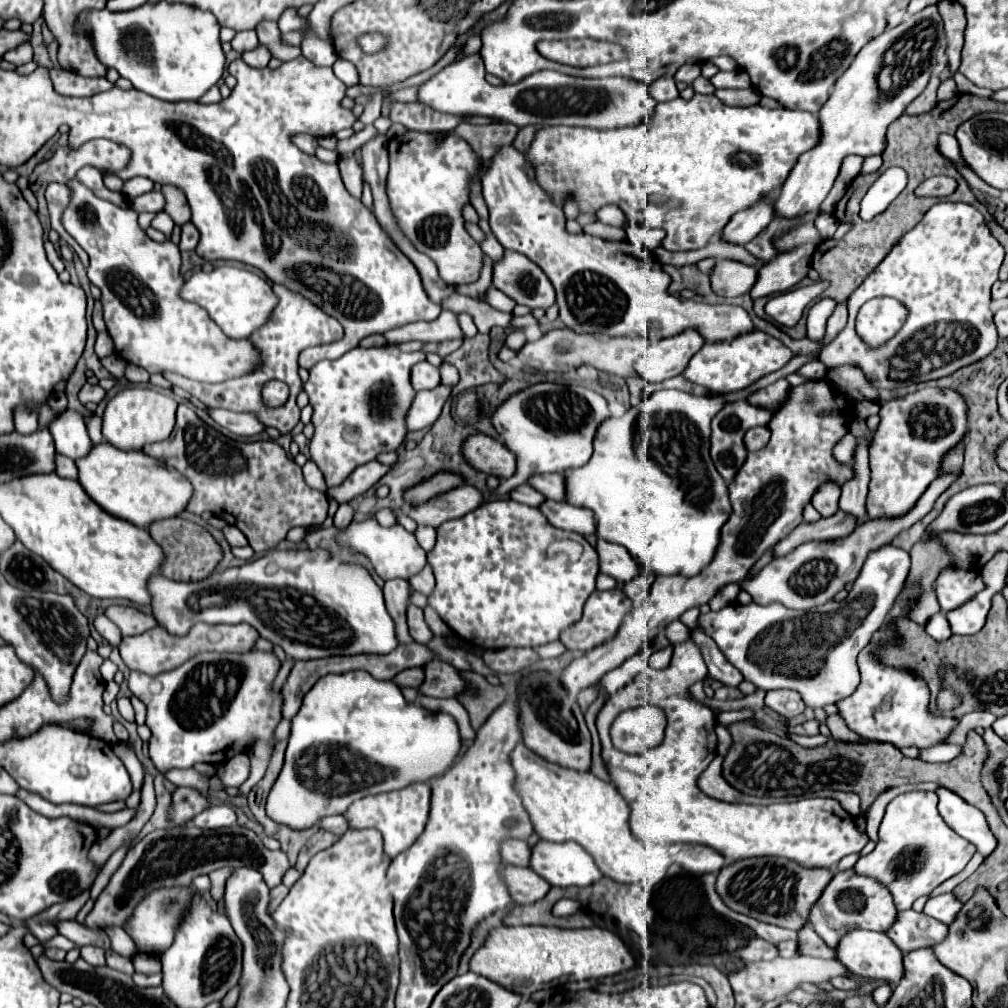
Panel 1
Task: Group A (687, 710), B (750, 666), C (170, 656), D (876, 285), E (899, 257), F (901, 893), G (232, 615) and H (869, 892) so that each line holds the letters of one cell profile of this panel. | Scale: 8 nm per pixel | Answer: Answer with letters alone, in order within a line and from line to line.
A
B
C
D E
F
G
H

